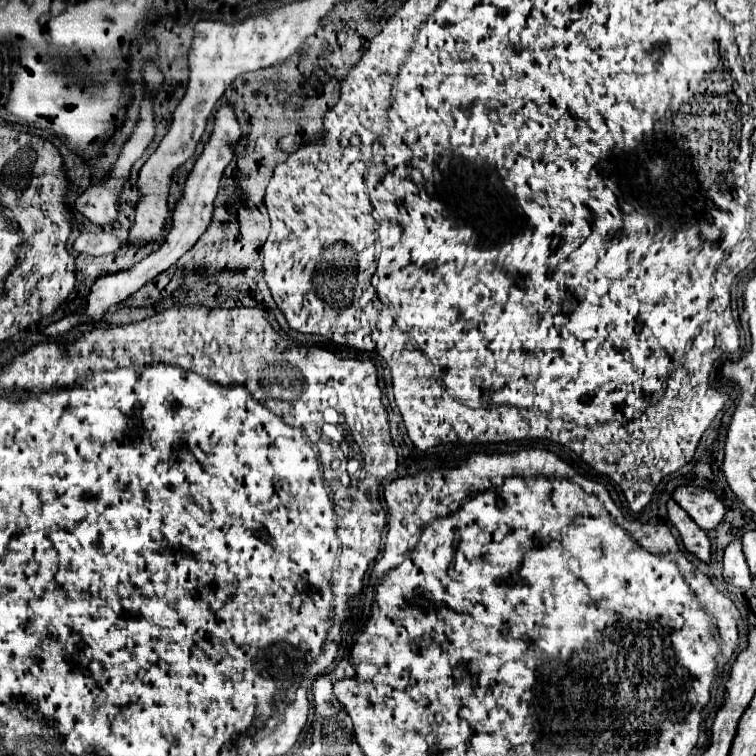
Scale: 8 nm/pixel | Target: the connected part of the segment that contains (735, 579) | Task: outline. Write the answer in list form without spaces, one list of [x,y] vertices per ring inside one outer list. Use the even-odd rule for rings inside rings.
[[[735,539],[725,549],[723,579],[729,585],[739,587],[739,589],[749,589],[751,587],[751,573],[747,569],[747,561],[743,559],[743,551],[741,551],[741,541],[739,539]]]

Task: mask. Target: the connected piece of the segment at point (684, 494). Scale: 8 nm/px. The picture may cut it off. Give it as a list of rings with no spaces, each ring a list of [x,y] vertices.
[[[679,487],[673,493],[673,499],[705,531],[715,529],[725,515],[725,507],[717,499],[717,495],[703,487]]]

